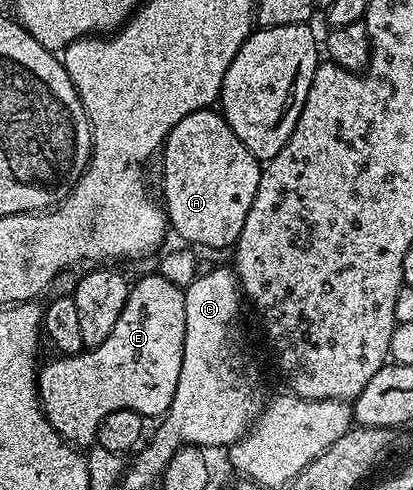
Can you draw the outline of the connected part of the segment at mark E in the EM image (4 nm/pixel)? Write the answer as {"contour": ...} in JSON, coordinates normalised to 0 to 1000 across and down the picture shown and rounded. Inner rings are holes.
{"contour":[[[387,555],[324,573],[278,671],[249,702],[194,722],[131,729],[131,739],[97,749],[90,810],[123,873],[160,902],[208,914],[232,904],[240,865],[269,841],[315,837],[361,857],[397,847],[424,808],[424,784],[433,784],[433,751],[443,751],[450,661],[441,586]]]}

